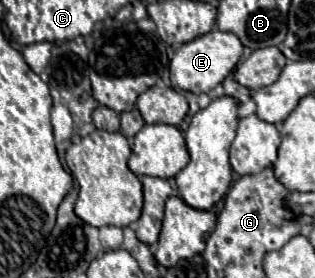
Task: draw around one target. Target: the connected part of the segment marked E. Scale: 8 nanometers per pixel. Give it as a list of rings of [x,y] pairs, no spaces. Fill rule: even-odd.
[[[213,28],[209,34],[203,34],[187,44],[183,44],[171,64],[171,82],[175,88],[181,88],[185,92],[193,92],[193,94],[201,94],[201,92],[211,92],[215,86],[219,86],[237,66],[239,58],[243,54],[243,44],[239,42],[239,38],[231,32],[223,32],[219,28]]]

